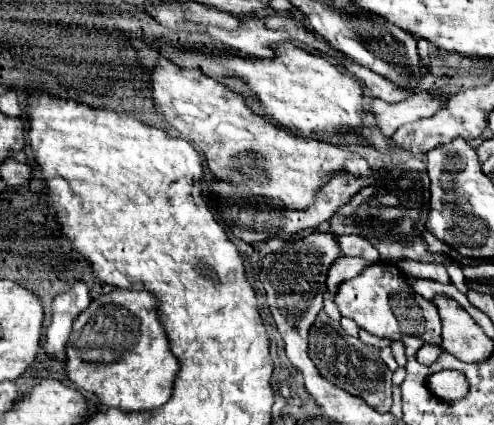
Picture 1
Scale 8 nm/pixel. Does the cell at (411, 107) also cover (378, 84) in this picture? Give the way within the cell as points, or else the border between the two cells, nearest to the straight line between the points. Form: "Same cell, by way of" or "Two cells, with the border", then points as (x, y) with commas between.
Two cells, with the border (375, 99), (380, 99), (384, 102), (395, 104), (398, 102), (402, 102), (402, 100), (409, 98), (411, 95), (415, 95), (416, 92)

